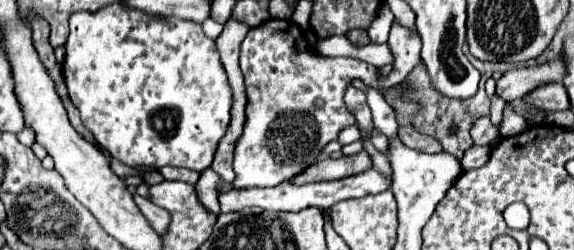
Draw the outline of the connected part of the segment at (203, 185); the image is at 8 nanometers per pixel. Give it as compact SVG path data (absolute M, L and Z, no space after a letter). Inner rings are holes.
M204 169L200 173L200 179L196 183L196 193L200 197L200 201L212 211L212 213L220 213L218 209L218 187L222 185L220 175L216 175L212 169Z

